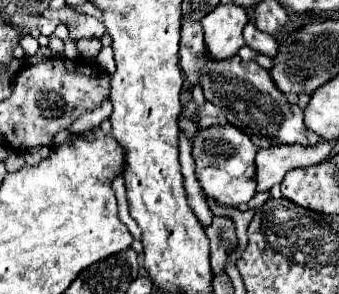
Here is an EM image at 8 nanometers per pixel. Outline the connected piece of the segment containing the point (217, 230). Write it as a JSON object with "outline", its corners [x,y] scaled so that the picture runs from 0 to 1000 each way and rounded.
{"outline":[[[628,738],[628,759],[605,779],[605,799],[622,820],[622,908],[634,935],[664,929],[676,861],[699,847],[693,765],[676,738]]]}

